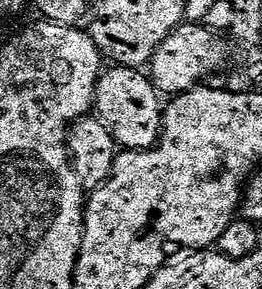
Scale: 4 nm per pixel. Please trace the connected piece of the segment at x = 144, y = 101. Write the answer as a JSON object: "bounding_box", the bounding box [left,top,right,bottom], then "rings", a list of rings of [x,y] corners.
{"bounding_box":[95,65,163,151],"rings":[[[114,65],[102,73],[97,83],[95,114],[101,117],[100,125],[108,131],[112,141],[126,151],[150,151],[158,144],[162,134],[163,98],[153,87],[152,81],[143,75],[145,74],[140,69]]]}

